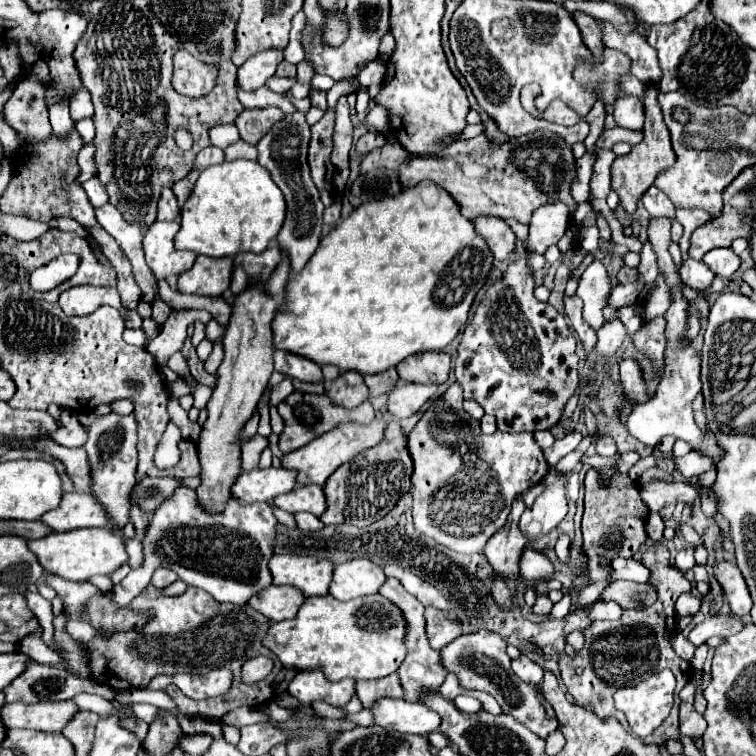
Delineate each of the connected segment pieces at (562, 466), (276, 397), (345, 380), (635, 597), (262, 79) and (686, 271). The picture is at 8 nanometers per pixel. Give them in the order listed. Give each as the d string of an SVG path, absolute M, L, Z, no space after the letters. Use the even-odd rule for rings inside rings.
M574 450L562 458L556 465L555 469L564 474L568 474L571 470L574 470L578 463L580 463L583 452Z
M284 379L280 385L276 387L270 387L270 395L268 395L268 405L270 407L276 407L278 403L282 403L290 393L294 391L294 385L290 379Z
M356 371L342 373L336 381L328 383L326 395L332 399L332 403L338 403L340 407L354 409L360 403L368 399L368 387L364 383L364 377Z
M618 580L608 585L602 593L604 601L616 601L622 609L640 609L656 601L656 589L652 585L640 585L632 581Z
M260 51L252 55L252 59L238 67L238 85L244 91L254 91L262 87L274 75L280 59L284 59L282 51Z
M692 259L682 263L680 277L686 285L690 285L692 289L700 289L700 291L710 289L714 281L714 273L702 261L692 261Z

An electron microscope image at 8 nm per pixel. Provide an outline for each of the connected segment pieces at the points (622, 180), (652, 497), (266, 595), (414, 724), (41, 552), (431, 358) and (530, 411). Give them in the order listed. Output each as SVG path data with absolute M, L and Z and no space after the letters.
M648 87L646 89L646 97L644 97L644 109L646 109L644 141L638 143L638 145L634 145L634 149L628 155L616 157L614 163L612 163L612 167L610 167L610 171L612 171L612 189L618 193L620 205L628 213L634 213L638 209L640 197L654 183L656 175L660 175L660 171L666 171L668 167L672 167L672 163L676 161L676 155L672 155L670 133L668 133L668 127L666 127L666 123L662 119L660 105L658 105L656 97L658 97L658 89L656 87Z
M646 481L646 483L638 483L640 489L640 497L642 501L648 505L648 509L652 513L658 513L664 505L672 505L672 503L692 503L694 499L698 499L702 495L698 485L686 483L686 481Z
M270 585L264 591L256 593L252 599L248 599L248 605L260 611L270 621L292 619L302 603L304 603L304 595L296 591L296 587L288 587L288 585L286 587Z
M380 697L370 709L374 715L374 725L388 727L388 731L428 735L440 725L438 713L426 709L420 703L408 703L404 699Z
M74 529L66 533L50 533L42 539L28 541L28 549L36 553L36 559L46 573L64 577L68 581L88 581L92 575L110 575L128 561L122 539L108 529Z
M426 351L426 353L416 353L404 359L396 367L400 379L408 383L420 383L420 385L442 385L448 381L448 371L450 371L450 355L446 353L436 353L436 351Z
M552 203L538 207L528 225L528 243L524 249L524 257L512 261L504 275L494 281L486 295L480 299L478 309L472 321L466 325L460 345L458 357L454 361L456 381L464 387L464 399L476 399L486 413L494 415L498 421L498 429L506 433L534 431L534 429L552 429L564 411L566 401L574 395L580 383L578 375L578 355L576 355L576 339L570 331L564 315L560 315L550 303L540 303L534 297L534 275L528 265L530 253L542 255L550 245L556 245L568 229L568 207L564 203Z

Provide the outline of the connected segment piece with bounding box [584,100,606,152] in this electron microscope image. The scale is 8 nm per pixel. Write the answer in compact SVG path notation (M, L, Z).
M597 100L590 113L585 117L590 127L589 134L584 140L587 152L592 152L594 150L596 141L603 133L605 117L605 106L601 100Z

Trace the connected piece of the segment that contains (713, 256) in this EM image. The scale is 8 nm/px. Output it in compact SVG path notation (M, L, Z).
M728 247L728 249L712 249L708 251L702 261L716 273L716 275L724 275L730 277L732 273L738 271L740 267L740 257Z

